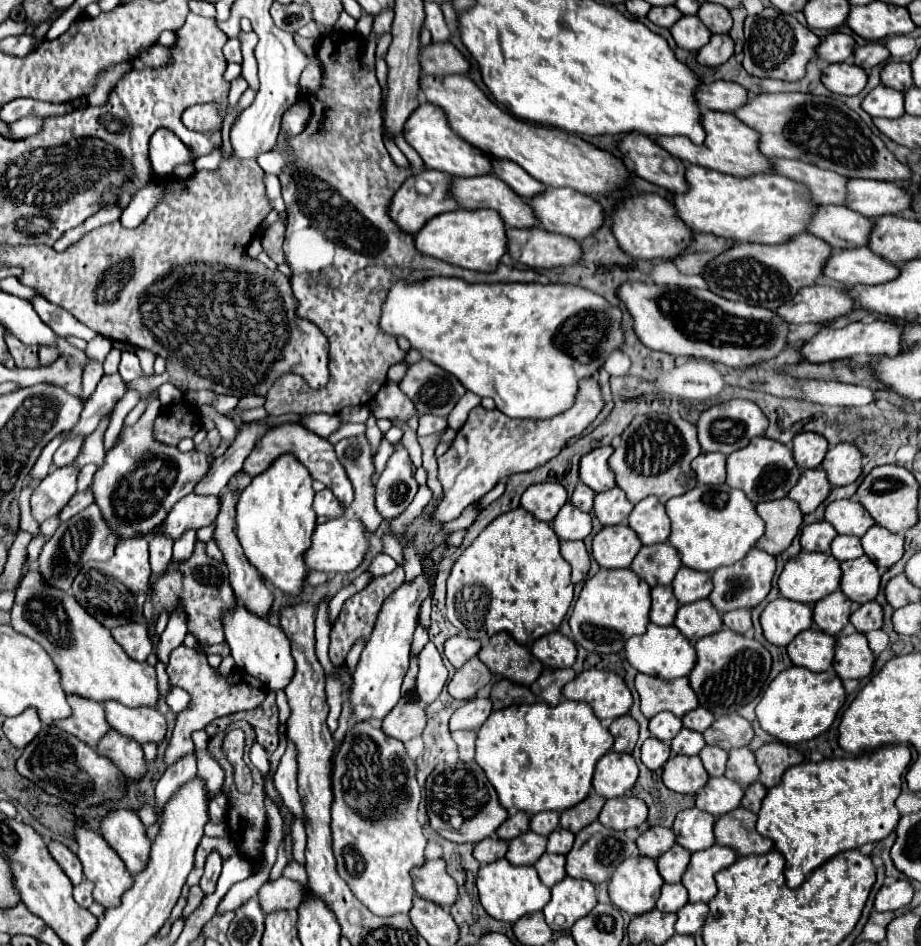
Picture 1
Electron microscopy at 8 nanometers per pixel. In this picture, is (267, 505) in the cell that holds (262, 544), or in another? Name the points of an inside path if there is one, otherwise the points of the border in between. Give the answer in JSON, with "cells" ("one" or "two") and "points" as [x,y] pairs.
{"cells":"one","points":[[266,525]]}

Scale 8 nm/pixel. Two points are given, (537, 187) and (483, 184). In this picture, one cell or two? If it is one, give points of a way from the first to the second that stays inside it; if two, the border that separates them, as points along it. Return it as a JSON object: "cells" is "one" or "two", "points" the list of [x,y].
{"cells":"two","points":[[492,172],[493,174],[496,174],[502,181],[505,181],[516,193],[518,193],[518,195],[520,195],[520,197],[528,199]]}

